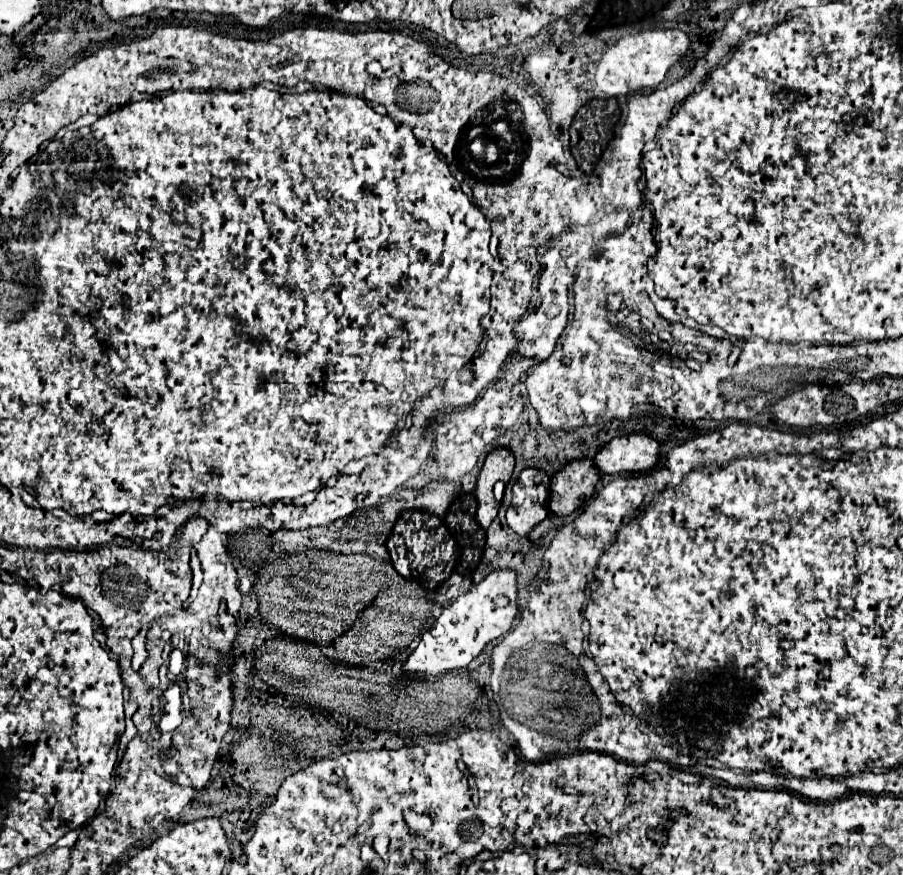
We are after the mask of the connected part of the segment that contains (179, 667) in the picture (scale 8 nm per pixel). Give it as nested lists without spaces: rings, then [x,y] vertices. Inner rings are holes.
[[[173,649],[169,656],[168,671],[172,676],[183,673],[185,668],[185,653],[180,649]]]

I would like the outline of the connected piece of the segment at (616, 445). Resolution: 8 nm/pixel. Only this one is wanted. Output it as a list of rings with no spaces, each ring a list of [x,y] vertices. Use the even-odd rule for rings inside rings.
[[[627,435],[611,439],[595,455],[593,463],[603,473],[643,473],[657,465],[659,445],[647,435]]]

